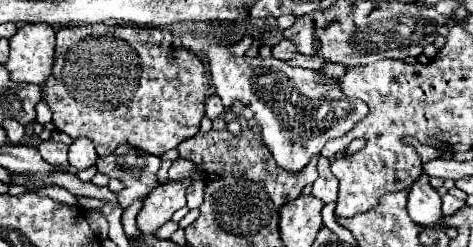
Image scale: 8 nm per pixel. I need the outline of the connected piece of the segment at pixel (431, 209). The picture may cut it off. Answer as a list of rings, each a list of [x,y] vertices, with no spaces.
[[[420,174],[408,192],[408,214],[424,228],[440,229],[442,226],[441,197],[430,186],[428,174]]]

